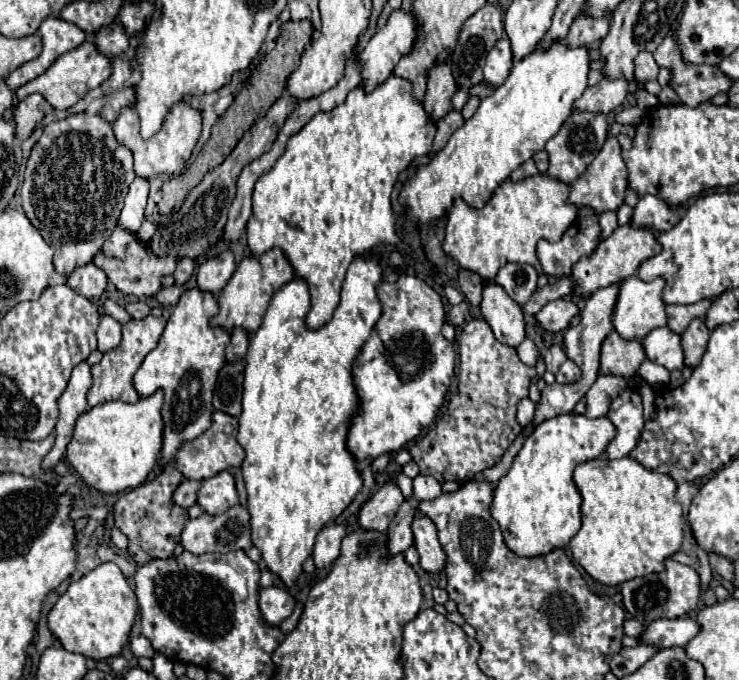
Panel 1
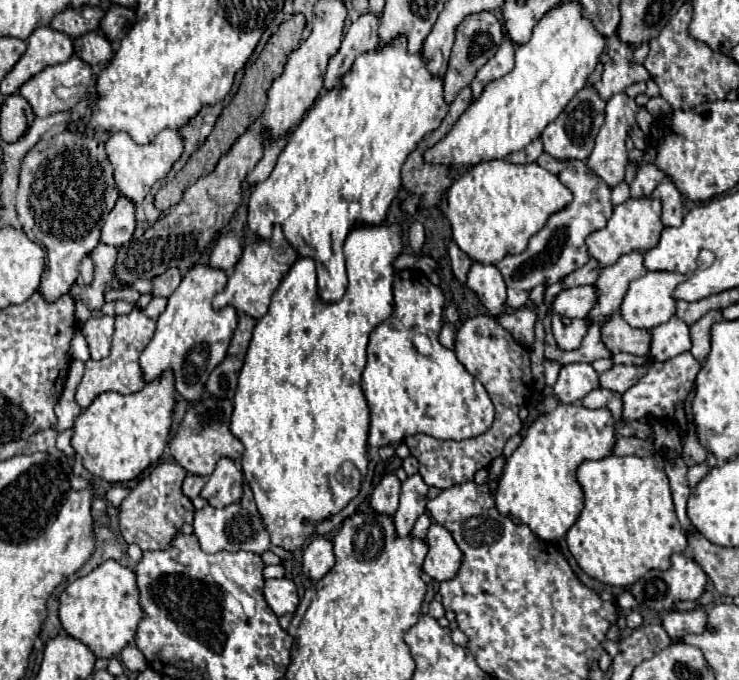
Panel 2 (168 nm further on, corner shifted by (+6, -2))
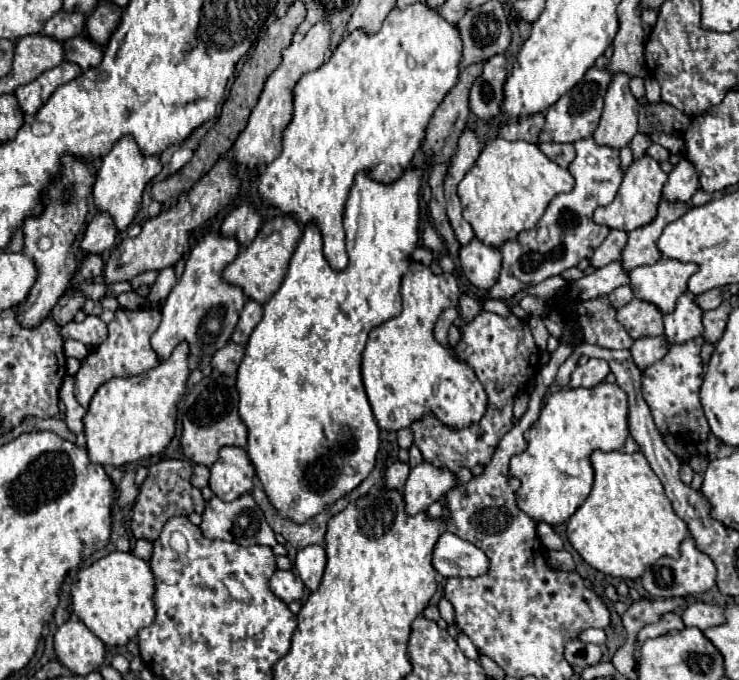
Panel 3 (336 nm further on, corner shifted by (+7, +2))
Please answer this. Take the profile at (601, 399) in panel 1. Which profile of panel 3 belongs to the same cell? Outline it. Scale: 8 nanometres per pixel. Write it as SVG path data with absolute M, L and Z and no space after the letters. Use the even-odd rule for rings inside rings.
M643 337L633 343L631 359L641 371L645 371L655 361L659 361L667 349L669 349L669 343L665 343L665 337Z

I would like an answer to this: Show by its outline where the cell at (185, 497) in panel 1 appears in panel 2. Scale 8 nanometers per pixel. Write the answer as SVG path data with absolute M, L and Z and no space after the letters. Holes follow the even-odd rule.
M186 475L186 479L184 479L184 485L182 485L182 491L184 491L184 495L186 497L190 497L190 499L194 499L194 497L198 497L200 495L200 491L202 491L202 487L204 487L204 479L200 477L200 475Z

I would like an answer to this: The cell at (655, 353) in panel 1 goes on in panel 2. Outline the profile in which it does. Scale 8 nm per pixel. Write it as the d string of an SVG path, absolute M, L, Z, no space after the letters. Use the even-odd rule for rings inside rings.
M674 315L668 323L662 323L652 329L652 361L666 361L688 351L690 347L690 327L682 319L678 319L678 315Z

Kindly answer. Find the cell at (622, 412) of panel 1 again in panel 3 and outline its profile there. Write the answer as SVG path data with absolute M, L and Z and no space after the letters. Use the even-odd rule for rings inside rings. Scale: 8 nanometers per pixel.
M703 337L685 341L681 345L671 345L661 361L653 363L653 367L647 367L643 371L643 381L641 381L641 393L653 413L655 425L659 427L669 449L675 451L683 461L687 461L691 455L713 457L721 443L711 433L699 401L699 387L703 383L701 379L703 363L699 357L701 345L703 345Z

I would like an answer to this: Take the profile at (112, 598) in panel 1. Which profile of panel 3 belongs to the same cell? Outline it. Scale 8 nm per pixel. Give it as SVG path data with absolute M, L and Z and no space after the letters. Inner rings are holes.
M115 551L77 573L77 581L71 585L71 603L79 621L83 621L107 647L123 647L143 627L153 623L153 593L155 583L149 563L133 553Z

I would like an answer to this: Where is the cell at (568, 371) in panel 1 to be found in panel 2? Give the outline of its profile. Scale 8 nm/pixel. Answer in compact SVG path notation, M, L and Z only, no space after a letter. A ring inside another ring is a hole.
M590 363L564 365L554 389L554 397L562 403L578 403L598 387L598 373Z

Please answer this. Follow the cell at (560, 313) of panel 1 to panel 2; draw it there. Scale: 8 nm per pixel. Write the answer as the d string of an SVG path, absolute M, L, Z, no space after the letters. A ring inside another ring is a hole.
M594 285L572 287L572 289L564 289L556 297L552 311L568 319L574 319L574 317L586 319L596 301L598 301L598 289Z

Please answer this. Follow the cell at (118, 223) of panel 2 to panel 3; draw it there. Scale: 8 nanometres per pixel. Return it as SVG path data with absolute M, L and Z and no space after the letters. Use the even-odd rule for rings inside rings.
M97 213L93 217L93 221L87 225L85 237L81 241L81 249L83 253L103 253L103 251L111 251L115 247L117 241L117 227L113 223L113 217L109 213Z

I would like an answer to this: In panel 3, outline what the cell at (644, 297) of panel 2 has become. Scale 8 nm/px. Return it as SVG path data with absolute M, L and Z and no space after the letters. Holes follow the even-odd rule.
M661 257L655 265L633 269L629 273L629 287L635 299L653 303L663 315L669 315L673 313L677 299L687 291L687 281L695 271L695 263Z

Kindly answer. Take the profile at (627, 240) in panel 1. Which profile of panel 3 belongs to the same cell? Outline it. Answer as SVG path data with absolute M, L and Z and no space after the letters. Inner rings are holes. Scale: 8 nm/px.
M643 155L641 159L635 159L623 177L617 197L607 207L599 207L595 211L593 221L597 225L607 225L609 229L619 229L625 233L649 225L657 217L657 205L661 201L661 191L665 187L665 181L667 181L667 175L661 171L655 159L647 155Z

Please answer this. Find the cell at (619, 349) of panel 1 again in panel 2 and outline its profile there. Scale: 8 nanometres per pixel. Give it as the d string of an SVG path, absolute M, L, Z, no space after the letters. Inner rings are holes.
M620 313L612 315L612 319L602 327L602 341L608 345L610 353L626 351L640 357L650 353L650 331L630 327Z

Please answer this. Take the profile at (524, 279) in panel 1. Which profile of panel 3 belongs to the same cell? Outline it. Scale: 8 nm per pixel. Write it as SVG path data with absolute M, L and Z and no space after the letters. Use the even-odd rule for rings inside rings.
M583 139L575 143L577 157L569 165L569 173L575 179L575 187L569 193L557 195L535 229L523 231L517 241L509 241L501 247L503 269L499 281L489 289L493 299L511 299L519 291L539 285L541 281L561 275L569 267L577 267L579 261L593 255L593 249L599 247L609 233L609 227L597 227L593 223L593 211L599 205L607 205L621 185L623 173L619 169L619 151L611 147L597 147L593 139Z

